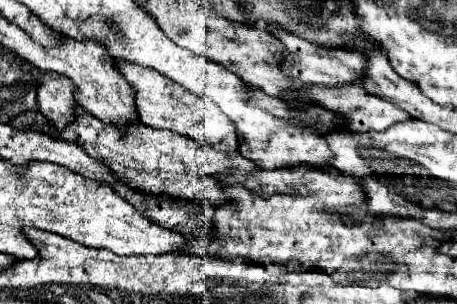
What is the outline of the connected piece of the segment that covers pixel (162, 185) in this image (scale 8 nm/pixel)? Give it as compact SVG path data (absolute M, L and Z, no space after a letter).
M79 112L75 122L67 126L65 132L53 132L55 138L63 138L69 142L77 142L89 156L101 158L101 162L109 164L111 170L117 172L117 176L127 178L137 186L137 190L143 192L143 186L153 186L155 192L163 190L173 196L181 196L187 200L207 200L209 204L221 206L227 202L227 196L221 192L217 182L213 180L217 174L223 174L231 168L241 168L247 172L257 170L257 166L243 158L239 152L227 154L217 152L213 148L205 148L199 142L173 134L169 130L157 130L143 124L129 126L127 134L121 134L117 126L103 124L99 118L93 118L89 112Z

